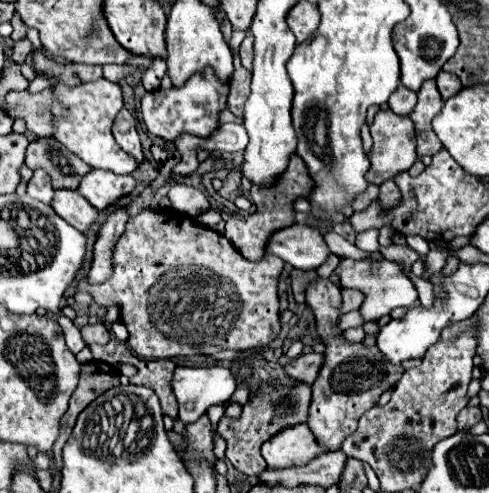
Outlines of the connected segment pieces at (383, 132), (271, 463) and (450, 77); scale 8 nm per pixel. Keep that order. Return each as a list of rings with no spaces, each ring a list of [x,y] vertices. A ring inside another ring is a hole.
[[[382,109],[376,113],[372,125],[370,125],[370,133],[372,133],[372,149],[368,153],[370,157],[370,169],[366,173],[366,181],[374,183],[374,185],[382,185],[388,179],[394,179],[396,175],[408,171],[414,161],[418,159],[416,155],[416,131],[412,125],[410,117],[400,117],[390,109]]]
[[[306,423],[288,427],[262,445],[262,455],[270,469],[304,465],[324,451],[328,449],[322,449],[316,443],[316,437]]]
[[[440,71],[440,73],[438,73],[438,77],[436,77],[436,87],[438,87],[438,91],[440,91],[440,95],[442,95],[444,101],[450,99],[452,95],[456,95],[456,93],[462,89],[460,79],[458,79],[454,73],[446,73],[446,71]]]

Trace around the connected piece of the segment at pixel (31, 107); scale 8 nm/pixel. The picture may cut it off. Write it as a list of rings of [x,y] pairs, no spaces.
[[[50,89],[30,95],[28,91],[12,91],[6,95],[2,109],[12,119],[24,119],[26,127],[36,137],[52,135],[52,113],[50,113],[52,93]]]

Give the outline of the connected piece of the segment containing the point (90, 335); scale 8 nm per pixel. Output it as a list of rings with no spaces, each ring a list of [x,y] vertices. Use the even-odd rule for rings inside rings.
[[[96,323],[96,325],[86,325],[80,329],[82,331],[82,337],[86,341],[86,345],[92,345],[92,343],[108,343],[112,339],[108,327],[104,323]]]

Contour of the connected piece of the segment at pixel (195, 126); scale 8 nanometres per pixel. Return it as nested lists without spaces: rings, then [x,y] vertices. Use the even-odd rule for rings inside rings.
[[[208,67],[208,69],[202,69],[200,73],[194,73],[182,87],[156,89],[146,93],[140,101],[142,121],[148,133],[168,143],[174,143],[184,133],[190,133],[194,137],[210,137],[212,131],[218,127],[220,113],[226,109],[228,93],[230,93],[230,87],[216,77],[212,67]]]

